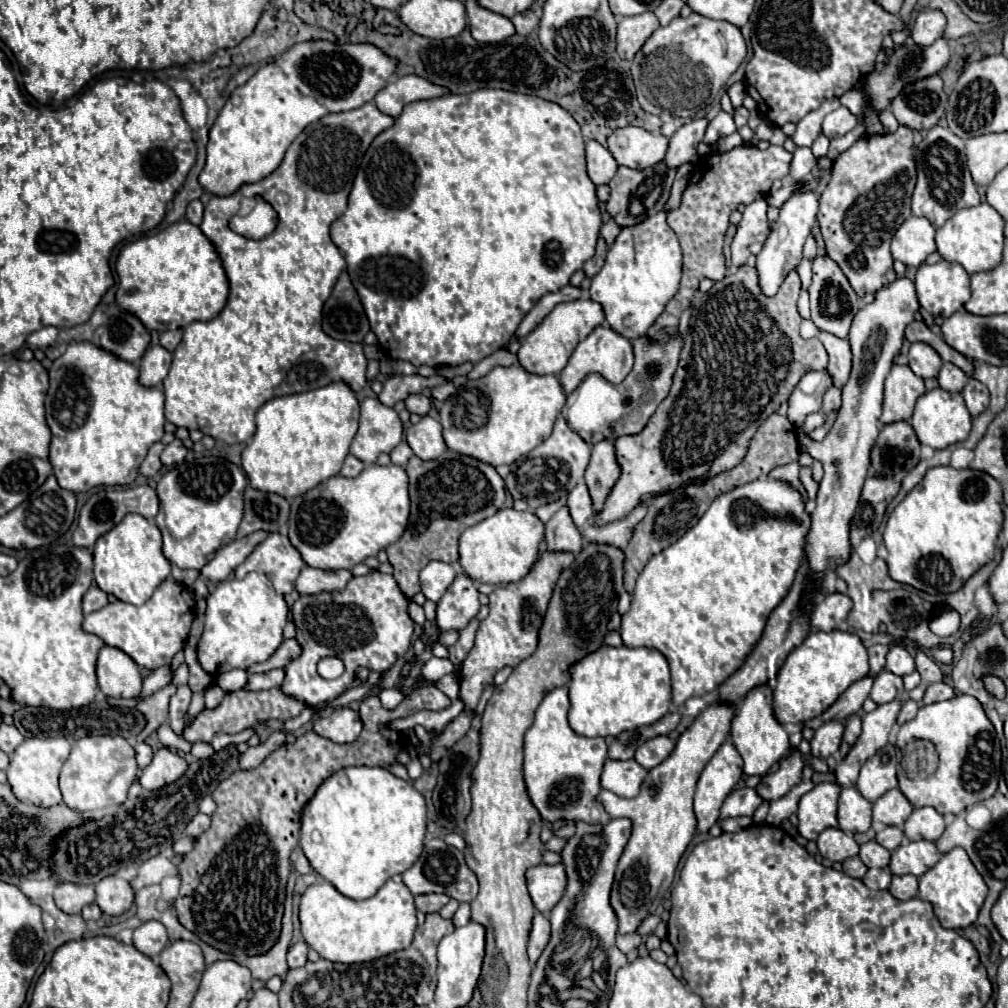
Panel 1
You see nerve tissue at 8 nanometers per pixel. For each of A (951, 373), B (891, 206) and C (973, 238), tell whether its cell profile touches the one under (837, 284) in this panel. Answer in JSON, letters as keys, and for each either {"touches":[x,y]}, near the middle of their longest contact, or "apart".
{"A":"apart","B":{"touches":[844,274]},"C":"apart"}

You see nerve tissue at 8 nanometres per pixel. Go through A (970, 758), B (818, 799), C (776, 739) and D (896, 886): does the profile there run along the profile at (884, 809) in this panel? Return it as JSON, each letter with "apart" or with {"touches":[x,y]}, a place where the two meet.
{"A":{"touches":[906,797]},"B":"apart","C":"apart","D":"apart"}

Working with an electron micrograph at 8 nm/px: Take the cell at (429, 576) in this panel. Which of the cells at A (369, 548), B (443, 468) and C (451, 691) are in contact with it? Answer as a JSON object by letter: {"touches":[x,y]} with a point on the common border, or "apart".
{"A":"apart","B":{"touches":[427,564]},"C":"apart"}

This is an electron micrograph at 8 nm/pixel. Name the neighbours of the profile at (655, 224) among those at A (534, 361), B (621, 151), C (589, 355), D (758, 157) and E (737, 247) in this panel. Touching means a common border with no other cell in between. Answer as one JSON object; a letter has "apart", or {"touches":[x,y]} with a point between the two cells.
{"A":{"touches":[598,304]},"B":"apart","C":{"touches":[617,332]},"D":{"touches":[681,270]},"E":"apart"}

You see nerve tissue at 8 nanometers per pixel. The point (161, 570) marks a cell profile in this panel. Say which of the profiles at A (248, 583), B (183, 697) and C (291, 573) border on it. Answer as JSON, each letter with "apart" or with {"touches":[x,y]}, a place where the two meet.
{"A":"apart","B":"apart","C":"apart"}

